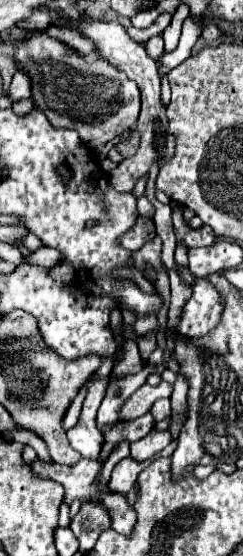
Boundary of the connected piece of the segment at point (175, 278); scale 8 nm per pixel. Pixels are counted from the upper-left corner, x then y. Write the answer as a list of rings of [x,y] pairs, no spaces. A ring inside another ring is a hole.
[[[176,268],[170,270],[170,286],[172,286],[172,298],[170,298],[170,310],[168,310],[168,330],[174,334],[174,324],[180,314],[180,308],[192,294],[192,286],[186,286],[178,274]]]

